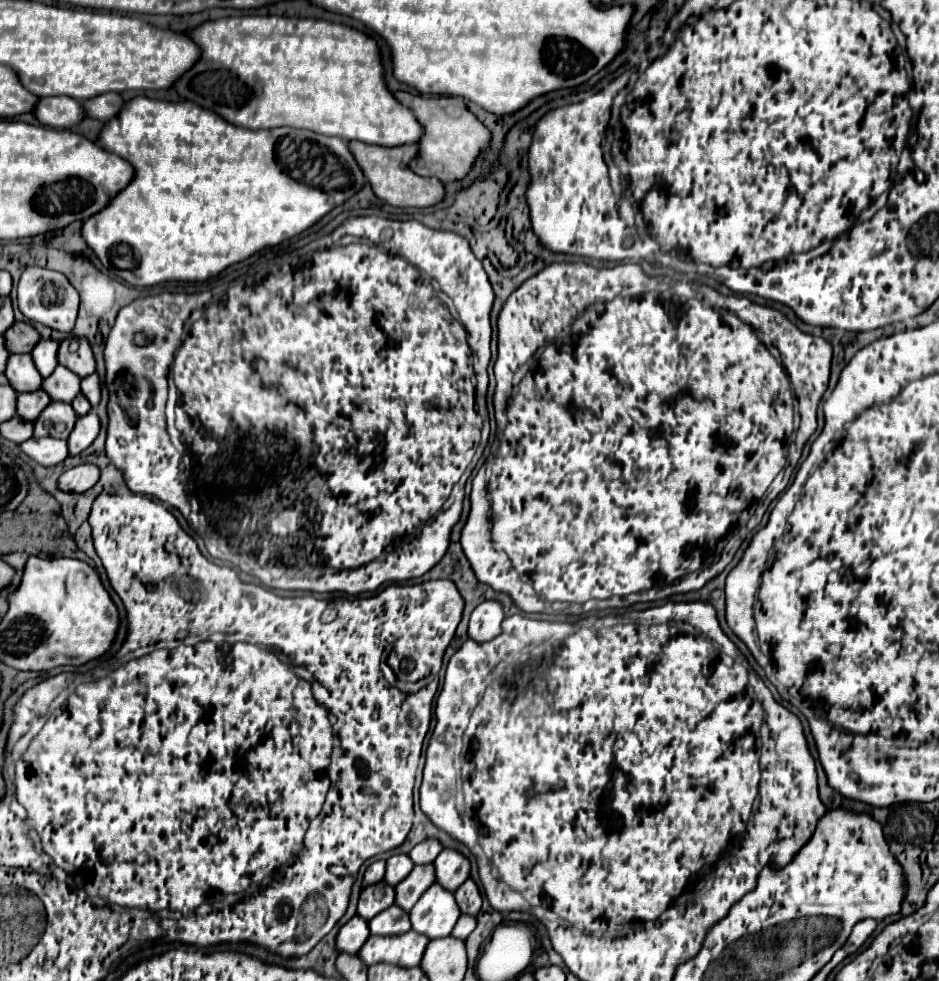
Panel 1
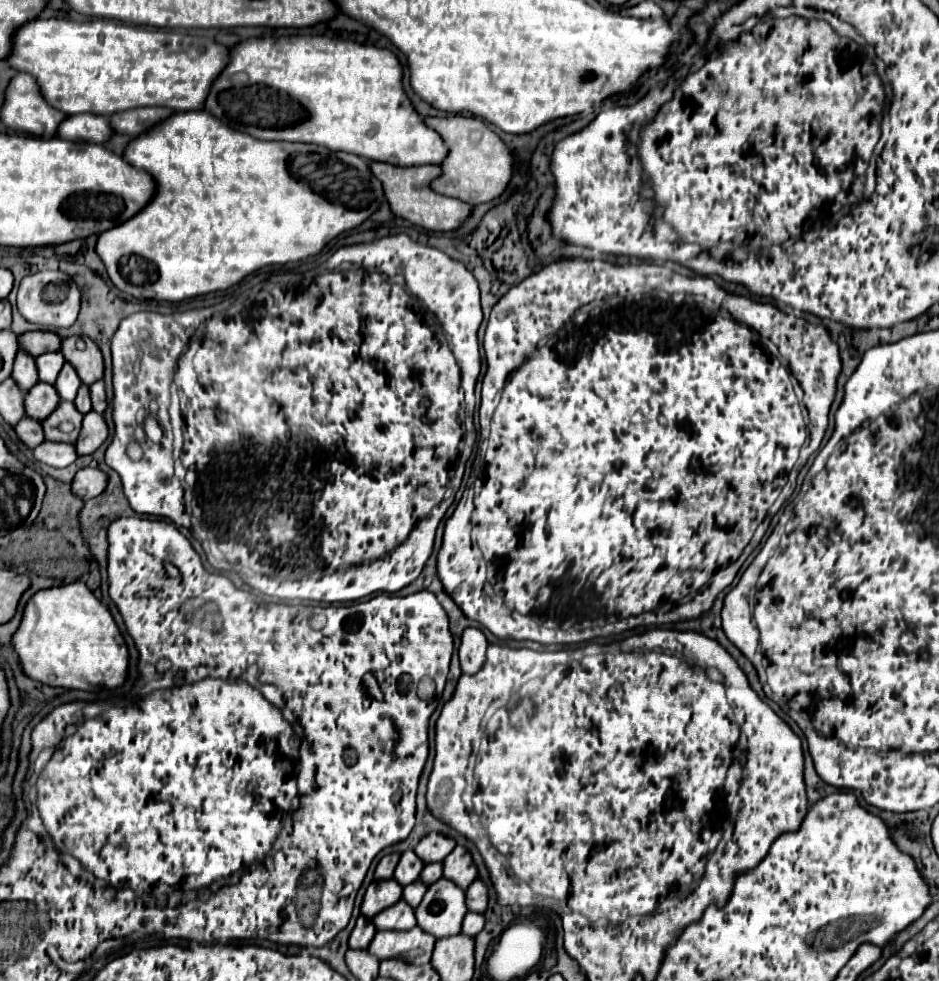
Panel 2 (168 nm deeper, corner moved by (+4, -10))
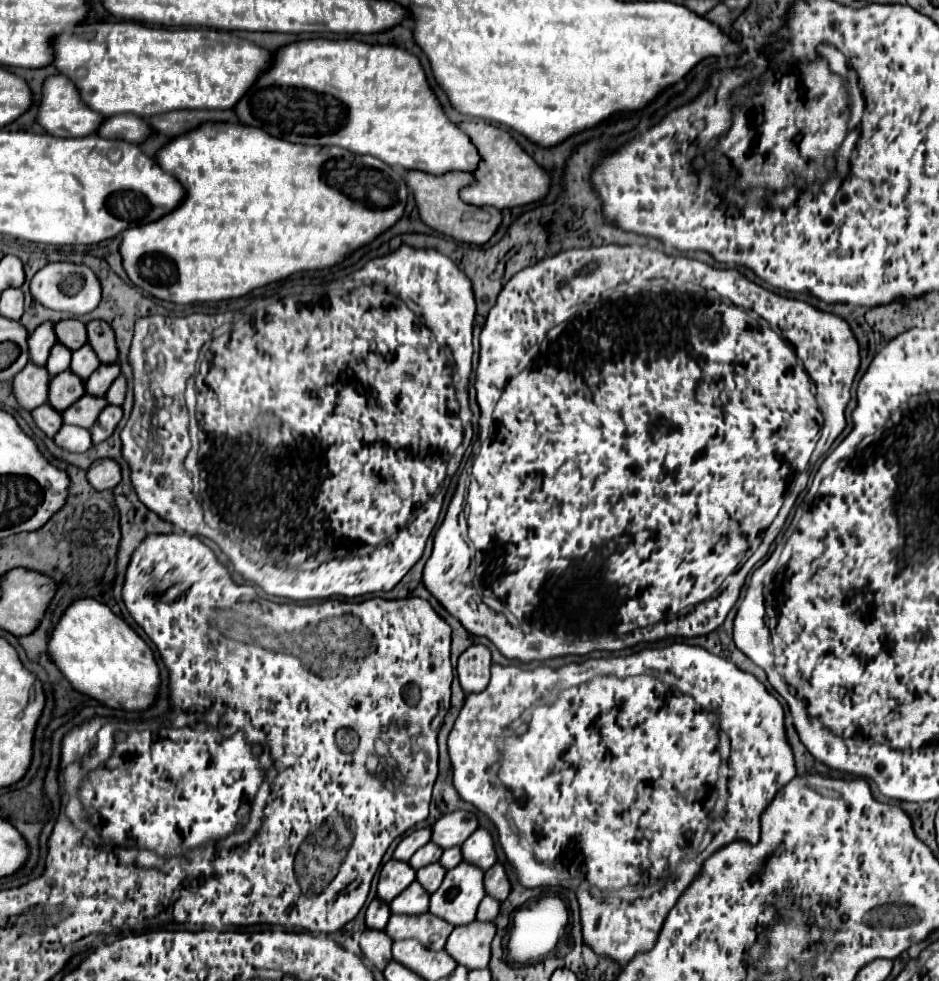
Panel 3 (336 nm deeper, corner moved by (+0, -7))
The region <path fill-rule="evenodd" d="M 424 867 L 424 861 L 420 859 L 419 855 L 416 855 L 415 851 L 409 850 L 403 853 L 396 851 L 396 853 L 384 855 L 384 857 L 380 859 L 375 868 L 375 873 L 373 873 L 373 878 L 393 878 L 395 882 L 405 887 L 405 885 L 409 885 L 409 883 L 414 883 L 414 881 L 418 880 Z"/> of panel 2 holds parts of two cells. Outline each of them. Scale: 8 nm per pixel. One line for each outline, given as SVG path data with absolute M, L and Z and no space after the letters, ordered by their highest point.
M404 851L400 856L399 863L397 863L396 870L394 870L393 879L405 887L405 885L418 880L424 867L424 861L420 859L419 855L416 855L415 851Z
M396 851L396 853L390 853L389 855L384 855L375 868L373 878L392 879L394 876L394 870L396 870L396 866L397 863L399 863L401 855L402 853L400 851Z

